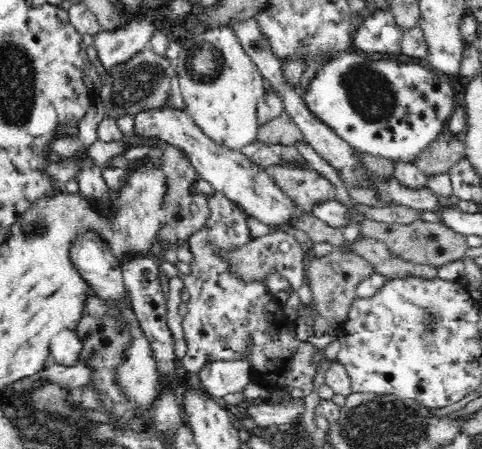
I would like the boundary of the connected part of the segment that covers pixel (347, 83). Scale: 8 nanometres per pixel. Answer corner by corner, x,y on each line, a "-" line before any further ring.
346,52
338,60
326,63
311,80
304,99
314,116
335,130
351,147
402,162
411,161
438,135
447,131
448,121
454,112
452,86
432,70
418,64
371,60
362,53

